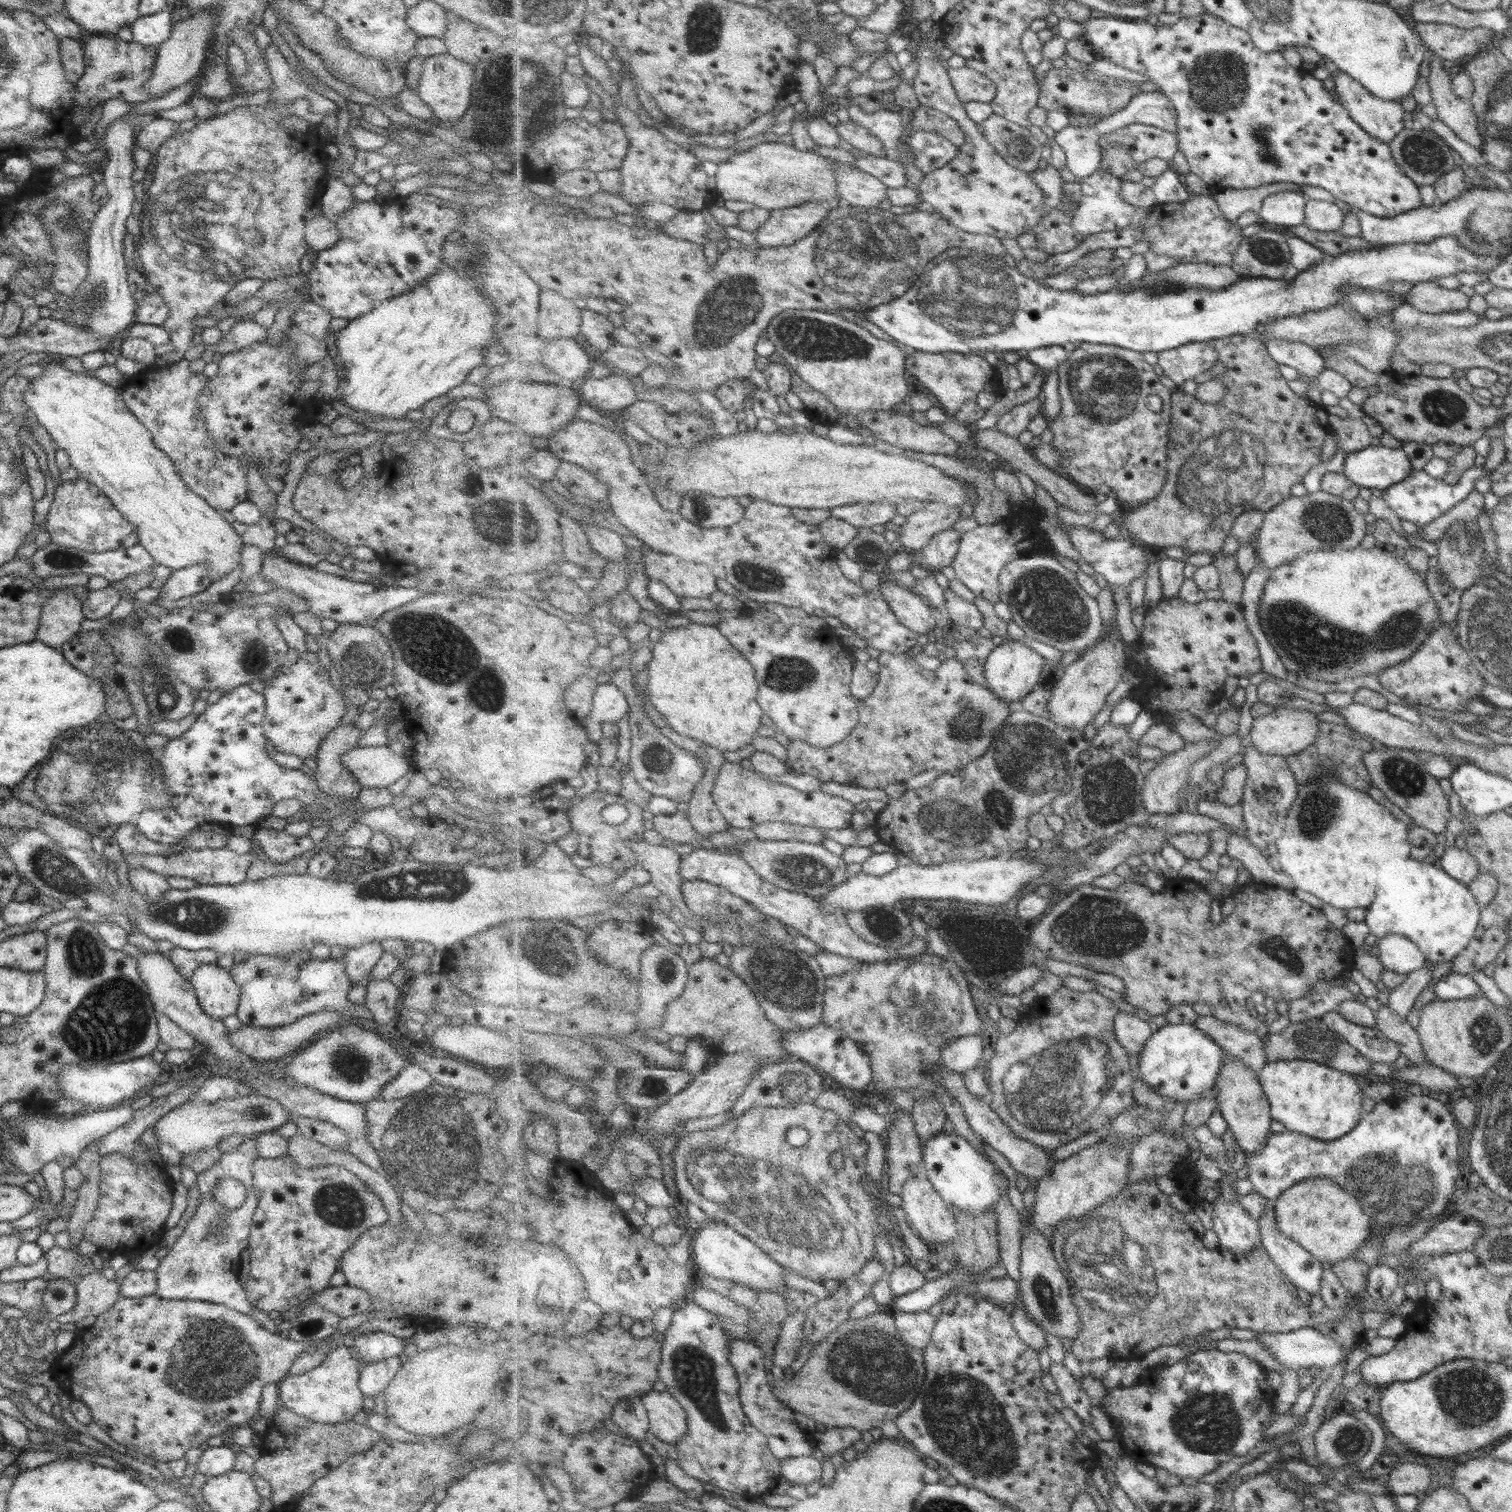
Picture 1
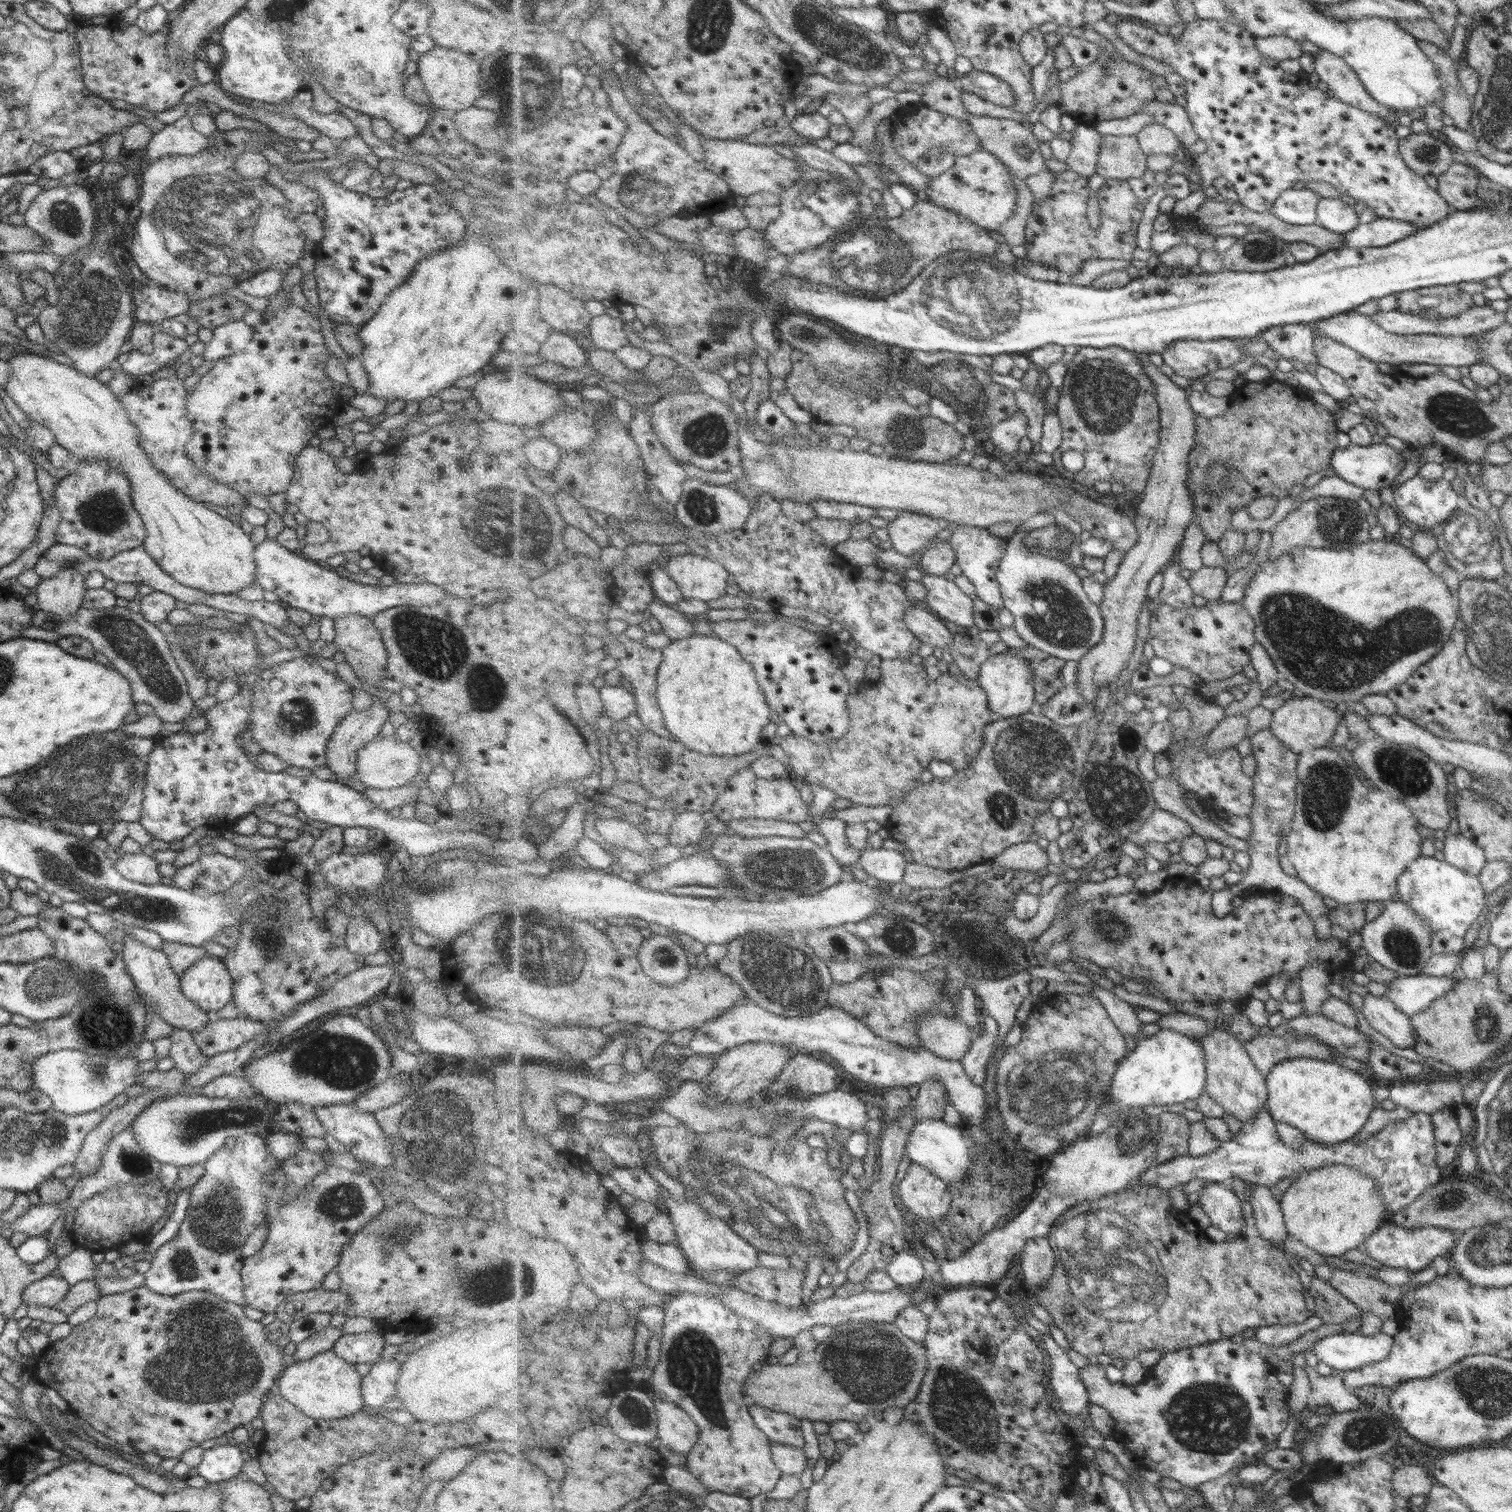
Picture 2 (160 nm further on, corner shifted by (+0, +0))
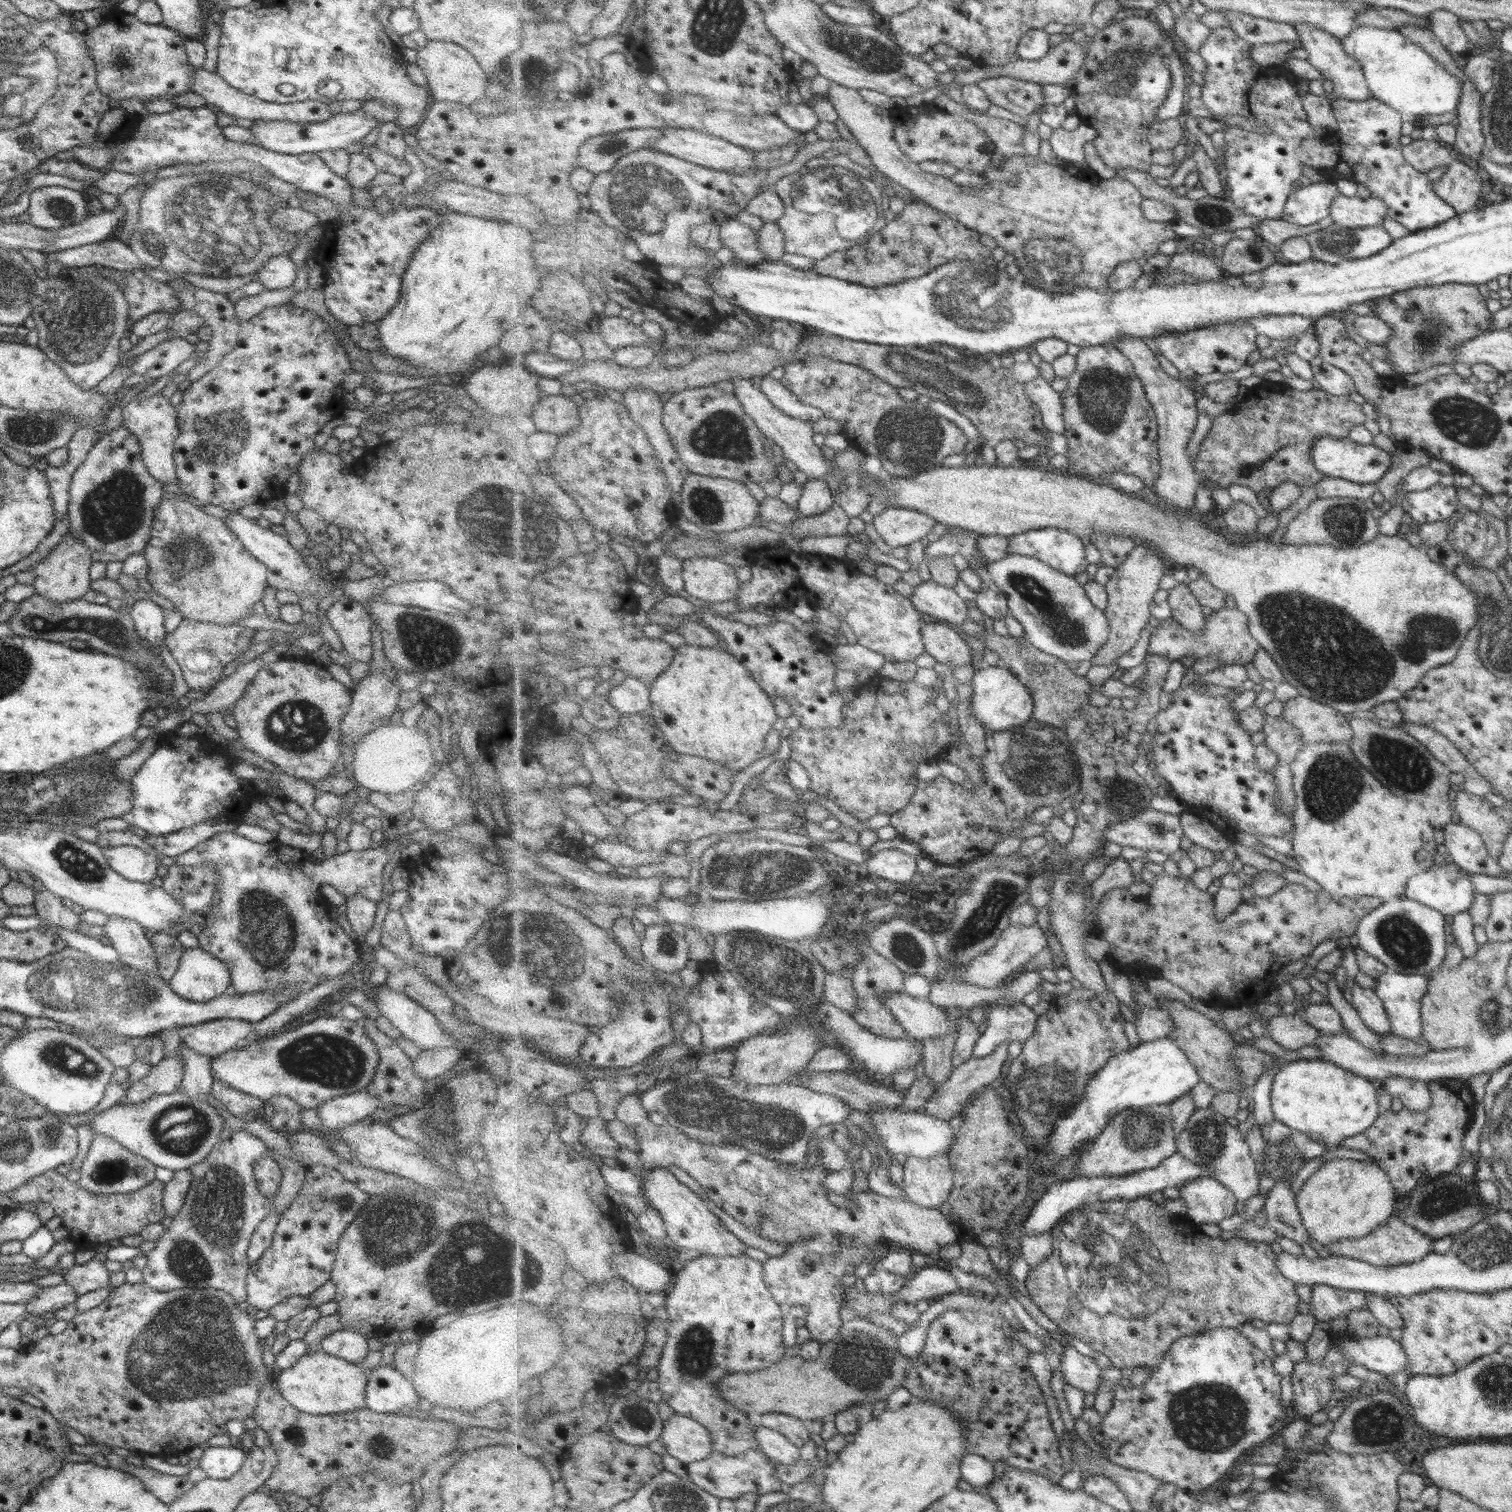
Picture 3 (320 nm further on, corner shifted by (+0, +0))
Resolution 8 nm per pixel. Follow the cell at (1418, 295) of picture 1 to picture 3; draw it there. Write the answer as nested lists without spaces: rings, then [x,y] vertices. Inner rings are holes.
[[[1449,282],[1436,286],[1415,286],[1411,289],[1392,293],[1387,297],[1380,297],[1375,301],[1372,314],[1382,318],[1382,321],[1393,330],[1390,338],[1384,343],[1388,348],[1387,362],[1390,363],[1397,374],[1414,374],[1426,369],[1447,364],[1455,364],[1455,346],[1474,338],[1491,328],[1492,313],[1486,307],[1486,299],[1475,285],[1465,285],[1457,282]]]

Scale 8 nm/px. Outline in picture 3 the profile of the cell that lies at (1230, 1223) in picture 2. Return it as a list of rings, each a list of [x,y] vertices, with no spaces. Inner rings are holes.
[[[1206,1177],[1181,1186],[1181,1198],[1188,1208],[1188,1218],[1197,1225],[1218,1224],[1236,1215],[1238,1197],[1223,1182]]]

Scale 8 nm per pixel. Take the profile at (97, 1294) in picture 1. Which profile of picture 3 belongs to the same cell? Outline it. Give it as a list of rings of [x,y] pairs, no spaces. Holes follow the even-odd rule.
[[[68,1283],[42,1287],[41,1291],[25,1304],[25,1312],[50,1317],[54,1311],[76,1302],[77,1298],[77,1294]]]

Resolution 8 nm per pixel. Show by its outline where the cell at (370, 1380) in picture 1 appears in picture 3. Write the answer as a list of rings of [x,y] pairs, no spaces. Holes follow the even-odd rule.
[[[393,1365],[366,1371],[365,1407],[380,1414],[404,1414],[402,1408],[413,1408],[415,1413],[424,1408],[417,1390]]]

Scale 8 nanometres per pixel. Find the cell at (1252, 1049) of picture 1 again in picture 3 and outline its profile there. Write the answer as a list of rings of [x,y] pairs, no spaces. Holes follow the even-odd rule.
[[[1142,1004],[1137,1016],[1137,1032],[1141,1042],[1151,1042],[1166,1039],[1176,1030],[1176,1021],[1172,1013],[1166,1009],[1150,1008]]]

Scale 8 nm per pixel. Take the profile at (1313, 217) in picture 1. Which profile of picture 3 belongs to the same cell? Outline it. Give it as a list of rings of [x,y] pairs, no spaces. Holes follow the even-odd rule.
[[[1339,193],[1331,209],[1331,218],[1339,227],[1366,228],[1381,226],[1387,214],[1387,206],[1372,196],[1360,198]]]

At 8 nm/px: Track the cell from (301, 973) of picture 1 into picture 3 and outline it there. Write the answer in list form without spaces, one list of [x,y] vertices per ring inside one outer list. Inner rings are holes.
[[[235,831],[215,834],[210,840],[174,858],[180,866],[202,866],[205,862],[211,862],[219,874],[210,904],[216,912],[214,922],[197,935],[198,946],[226,964],[231,974],[231,986],[239,995],[284,990],[299,993],[352,970],[351,966],[360,960],[359,941],[353,941],[332,920],[333,902],[326,900],[321,893],[322,886],[334,887],[343,894],[344,899],[360,895],[378,902],[387,889],[384,882],[386,868],[392,866],[390,856],[383,847],[351,850],[317,863],[308,852],[284,845],[277,839],[267,843],[252,842]]]

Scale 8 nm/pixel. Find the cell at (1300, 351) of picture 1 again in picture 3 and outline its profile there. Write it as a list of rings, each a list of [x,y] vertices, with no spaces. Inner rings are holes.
[[[1288,314],[1288,316],[1262,316],[1254,318],[1252,323],[1261,334],[1274,340],[1300,339],[1304,331],[1313,324],[1312,320],[1304,318],[1302,314]]]

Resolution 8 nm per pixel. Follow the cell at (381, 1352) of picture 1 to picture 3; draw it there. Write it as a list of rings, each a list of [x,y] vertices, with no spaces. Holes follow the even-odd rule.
[[[342,1328],[320,1340],[318,1348],[349,1363],[362,1364],[373,1345],[360,1336],[359,1332]]]

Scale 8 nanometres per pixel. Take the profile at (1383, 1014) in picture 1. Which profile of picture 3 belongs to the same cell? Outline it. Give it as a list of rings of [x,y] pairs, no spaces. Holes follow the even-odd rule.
[[[1357,984],[1349,986],[1348,989],[1352,992],[1351,1005],[1357,1011],[1362,1023],[1379,1036],[1390,1034],[1392,1032],[1390,1019],[1388,1019],[1382,1001],[1378,999],[1376,992],[1370,990],[1370,988],[1363,988]]]

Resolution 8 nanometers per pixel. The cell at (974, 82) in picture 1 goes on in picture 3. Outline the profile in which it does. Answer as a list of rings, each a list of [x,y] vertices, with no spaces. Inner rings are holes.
[[[997,77],[981,81],[978,86],[994,105],[1028,119],[1046,105],[1045,85],[1020,78]]]

